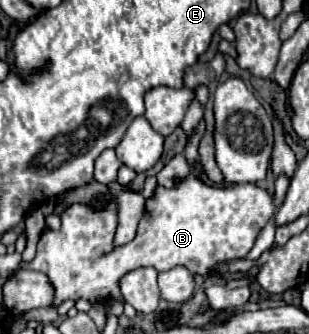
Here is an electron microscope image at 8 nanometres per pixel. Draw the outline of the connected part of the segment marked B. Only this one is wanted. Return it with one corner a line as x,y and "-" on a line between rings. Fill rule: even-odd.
189,176
173,190
159,186
157,194
145,202
145,216
141,218
135,240
117,248
113,248
117,204
111,202
105,210
73,204
61,214
59,232
45,230
41,234
35,260
29,264
23,262
23,268
39,270
51,278
55,286
55,304
67,298
121,300
119,278
139,266
153,266
159,270
185,266
193,274
207,274
221,260
243,258
273,212
273,196
265,188
255,184
207,186
195,176

